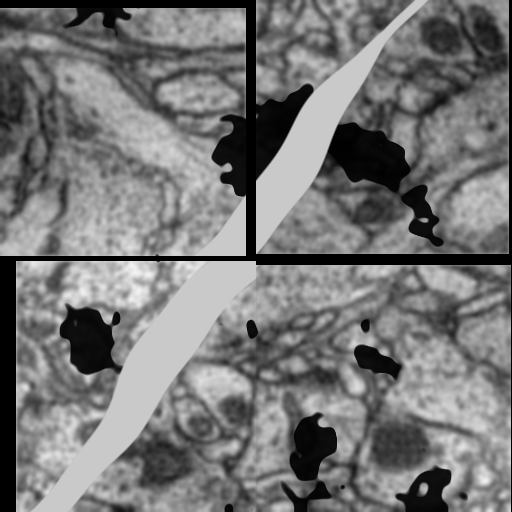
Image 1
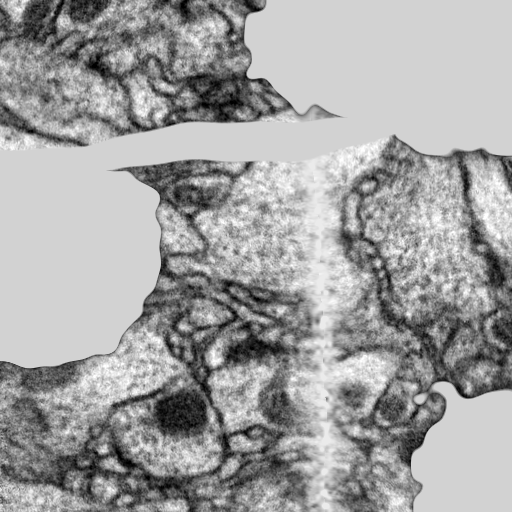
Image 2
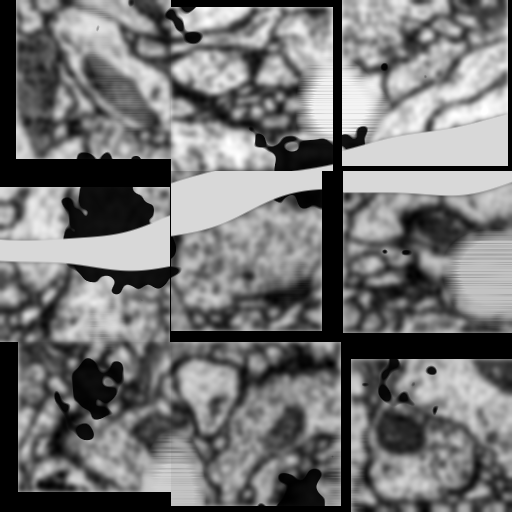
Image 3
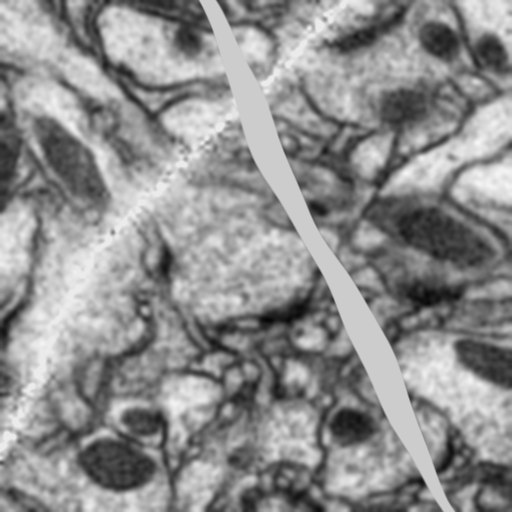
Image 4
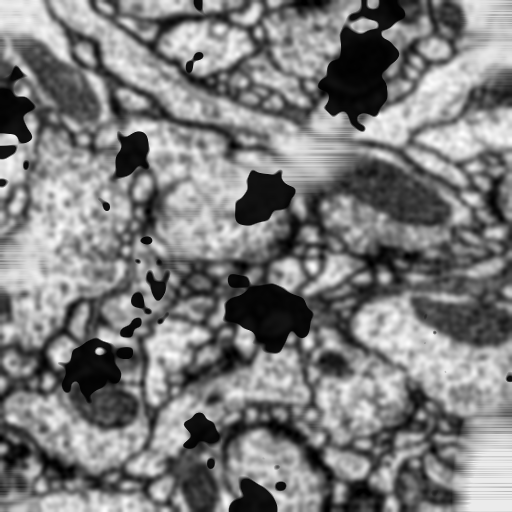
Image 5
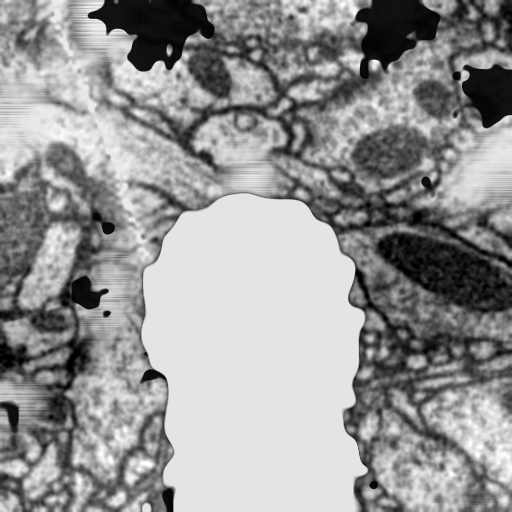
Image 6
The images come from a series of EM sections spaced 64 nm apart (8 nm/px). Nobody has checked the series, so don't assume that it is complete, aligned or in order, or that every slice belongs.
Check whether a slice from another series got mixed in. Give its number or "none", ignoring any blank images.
none

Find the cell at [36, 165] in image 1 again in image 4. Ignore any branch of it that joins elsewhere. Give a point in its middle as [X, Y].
[23, 168]

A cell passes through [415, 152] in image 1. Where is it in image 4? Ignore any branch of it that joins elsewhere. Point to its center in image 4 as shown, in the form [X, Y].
[372, 155]

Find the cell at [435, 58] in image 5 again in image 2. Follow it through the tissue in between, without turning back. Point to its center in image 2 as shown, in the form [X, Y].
[69, 45]

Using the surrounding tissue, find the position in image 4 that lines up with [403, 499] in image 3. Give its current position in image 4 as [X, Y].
[354, 494]

